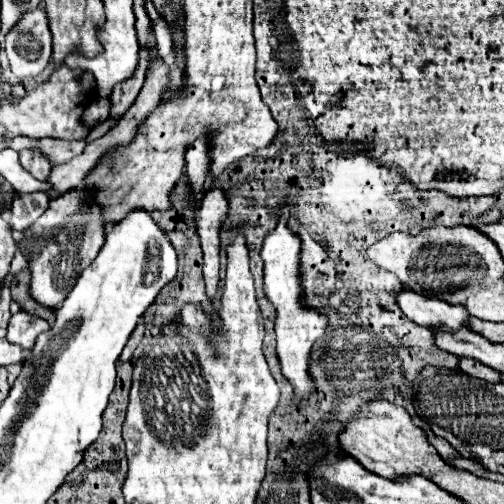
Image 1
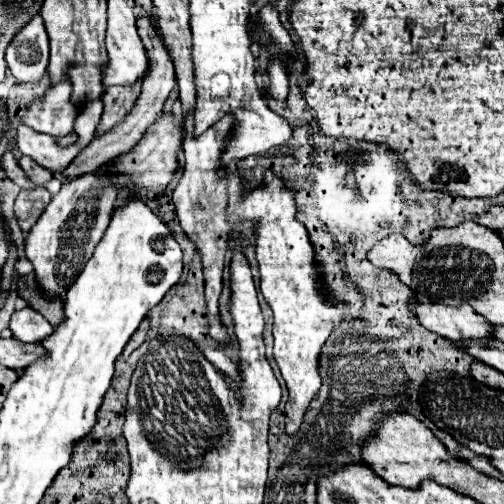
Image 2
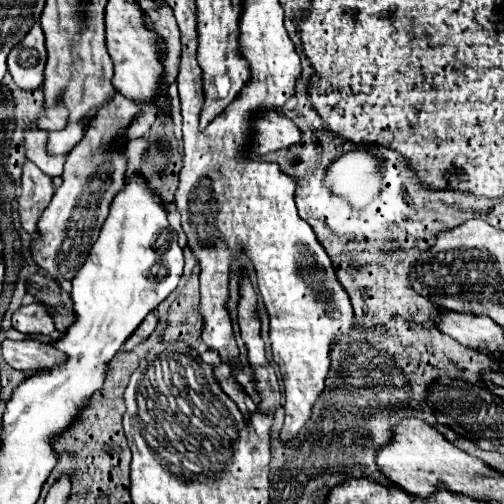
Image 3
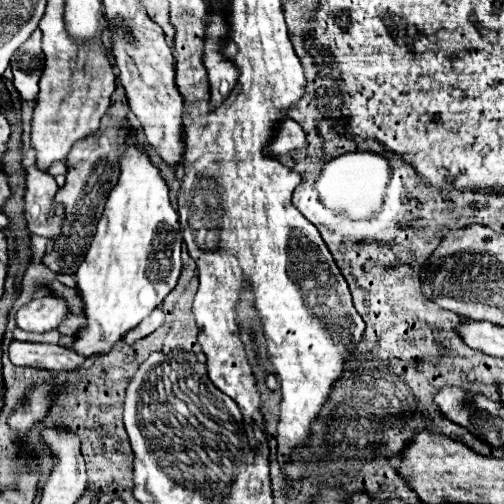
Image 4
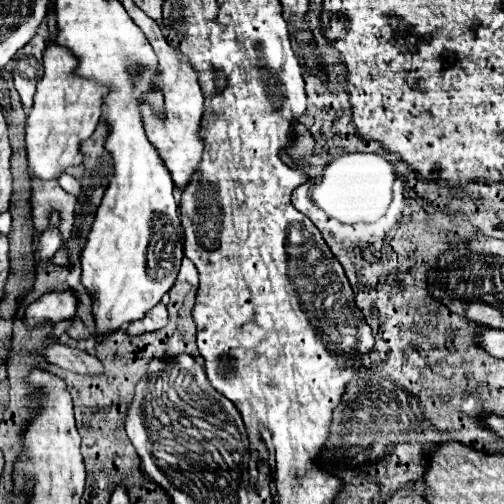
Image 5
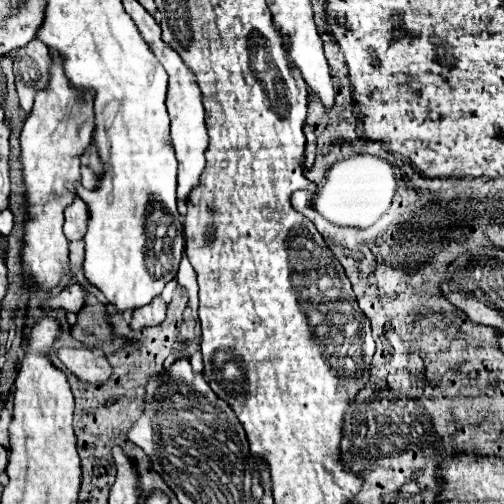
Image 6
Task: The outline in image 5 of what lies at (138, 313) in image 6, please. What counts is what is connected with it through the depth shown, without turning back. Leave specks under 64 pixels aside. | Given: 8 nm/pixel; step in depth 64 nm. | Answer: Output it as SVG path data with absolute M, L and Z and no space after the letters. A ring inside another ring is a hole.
M158 302L150 312L146 312L144 318L130 322L130 326L128 326L126 332L134 336L134 334L144 334L144 332L160 330L162 326L166 326L166 318L168 318L168 314L166 314L166 306L164 306L162 302Z

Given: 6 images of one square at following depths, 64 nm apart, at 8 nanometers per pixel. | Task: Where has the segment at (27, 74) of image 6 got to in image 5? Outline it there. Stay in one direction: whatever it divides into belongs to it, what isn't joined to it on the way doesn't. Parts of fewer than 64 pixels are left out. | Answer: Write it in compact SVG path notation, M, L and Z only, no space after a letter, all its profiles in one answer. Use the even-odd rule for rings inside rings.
M40 26L38 34L22 48L22 56L34 56L38 64L42 64L42 56L46 50L46 28ZM18 72L14 74L14 86L16 86L16 90L22 98L22 106L24 106L26 112L32 108L32 96L36 92L36 82L38 82L36 76L24 76L24 74L18 74Z

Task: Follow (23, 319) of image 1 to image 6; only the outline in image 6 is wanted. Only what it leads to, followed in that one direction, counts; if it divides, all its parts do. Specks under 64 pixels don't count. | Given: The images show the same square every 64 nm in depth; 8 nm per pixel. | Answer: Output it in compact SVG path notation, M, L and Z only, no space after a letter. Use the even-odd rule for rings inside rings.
M72 282L70 286L62 288L54 296L46 298L42 302L42 308L50 308L50 310L64 308L66 312L80 312L80 308L86 304L86 296L88 296L88 290L78 282Z

